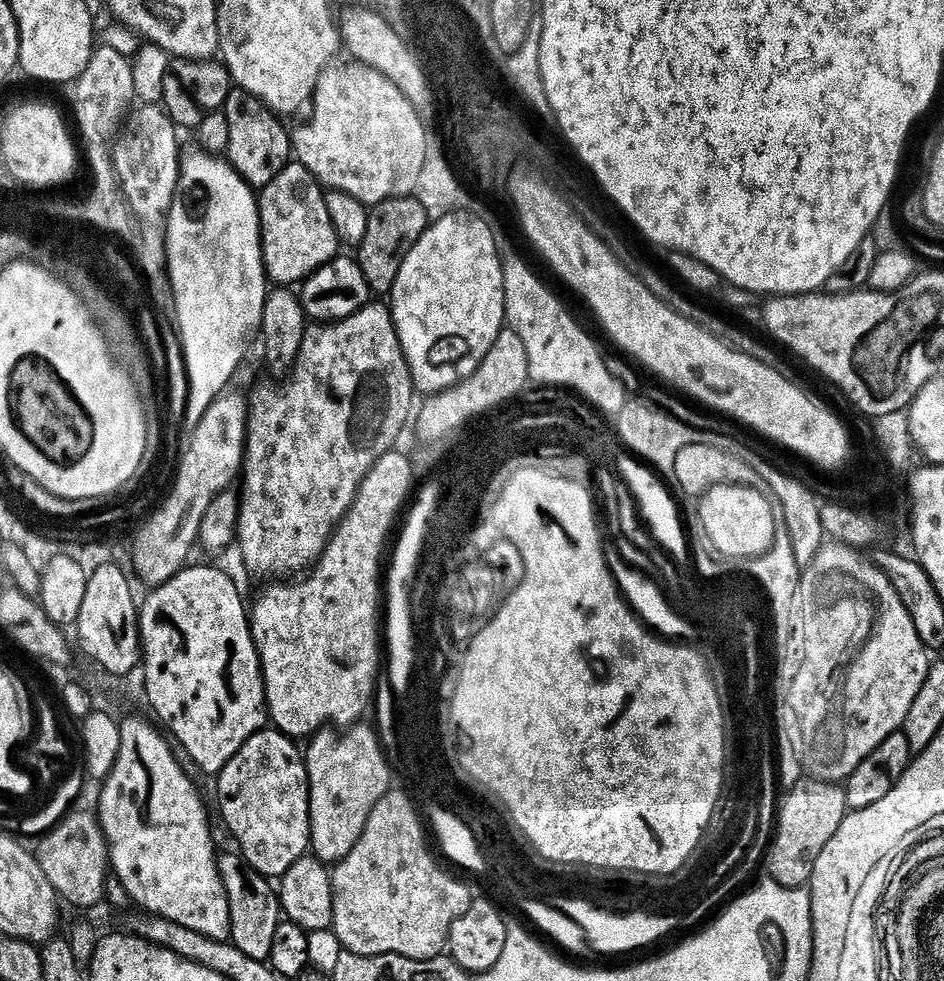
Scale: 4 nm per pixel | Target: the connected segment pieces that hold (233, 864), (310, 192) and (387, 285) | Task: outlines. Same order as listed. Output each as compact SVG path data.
M235 851L219 857L220 874L224 878L224 889L230 902L230 918L232 919L232 939L244 954L250 958L267 961L274 943L274 934L282 921L280 898L273 881L262 875L254 866L250 866L243 855Z
M299 162L286 165L278 178L274 178L274 182L270 182L259 193L264 271L273 285L299 285L338 256L342 241L331 220L327 200L325 189L315 174Z
M389 197L386 203L375 205L370 212L366 238L358 246L358 261L367 278L370 288L375 292L391 293L397 280L406 254L418 242L418 238L427 230L431 223L431 215L421 201L411 197Z

